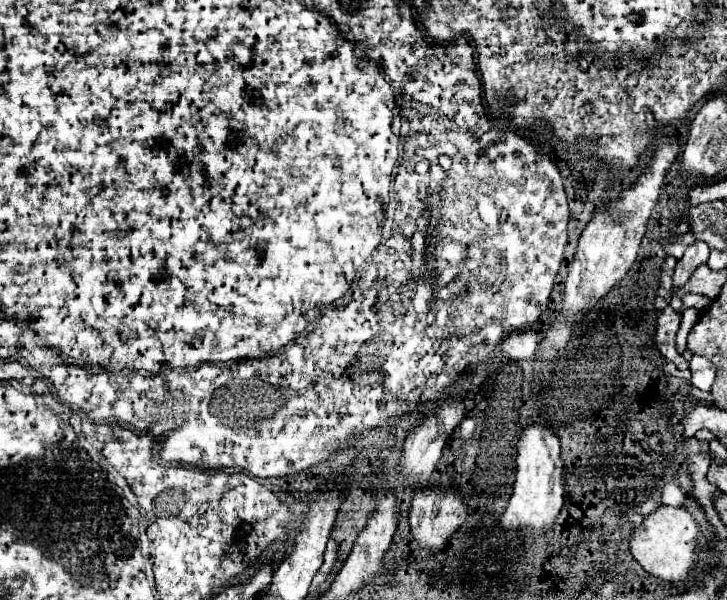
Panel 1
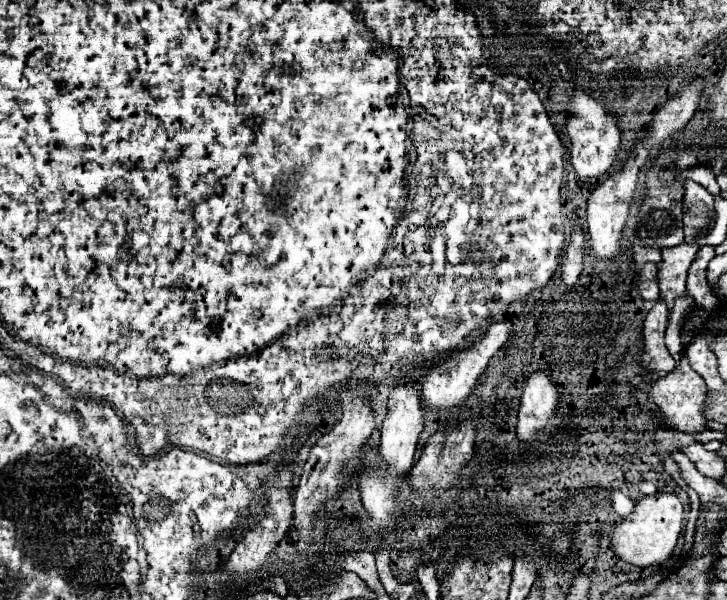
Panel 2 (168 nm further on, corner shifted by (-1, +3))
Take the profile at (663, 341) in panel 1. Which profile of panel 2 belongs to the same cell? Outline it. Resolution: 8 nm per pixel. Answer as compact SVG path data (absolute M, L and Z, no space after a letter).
M662 300L654 304L654 308L648 312L642 334L644 334L644 352L640 356L640 364L648 372L672 372L676 362L668 354L668 348L664 344L664 332L668 326L668 308Z

